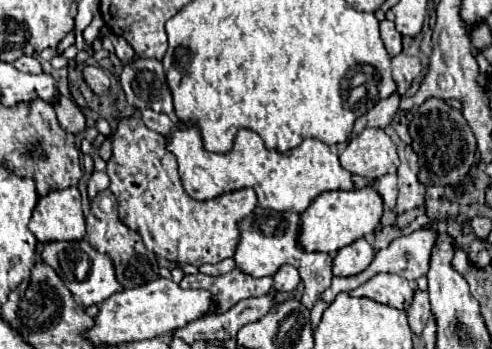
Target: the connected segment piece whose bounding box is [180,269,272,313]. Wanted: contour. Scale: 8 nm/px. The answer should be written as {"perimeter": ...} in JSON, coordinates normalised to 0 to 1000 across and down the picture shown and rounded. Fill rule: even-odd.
{"perimeter":[[[472,771],[467,782],[443,788],[443,794],[427,794],[411,782],[374,788],[374,799],[366,805],[366,822],[370,828],[423,828],[443,862],[443,885],[435,897],[455,897],[500,851],[541,845],[553,828],[553,794],[516,799],[508,788],[496,788],[484,771]]]}

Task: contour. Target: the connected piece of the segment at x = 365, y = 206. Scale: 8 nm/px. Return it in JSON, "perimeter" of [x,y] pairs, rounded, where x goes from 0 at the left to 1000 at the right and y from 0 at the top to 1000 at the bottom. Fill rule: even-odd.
{"perimeter":[[[740,536],[740,542],[720,542],[720,547],[663,547],[646,559],[634,587],[610,616],[610,708],[626,725],[650,719],[650,725],[683,725],[687,713],[720,696],[724,685],[736,685],[752,668],[772,639],[776,622],[776,564],[768,559],[764,542]]]}

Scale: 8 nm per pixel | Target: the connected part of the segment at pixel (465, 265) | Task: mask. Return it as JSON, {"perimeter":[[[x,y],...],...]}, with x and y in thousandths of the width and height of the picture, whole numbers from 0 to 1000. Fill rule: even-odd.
{"perimeter":[[[931,713],[923,728],[923,748],[919,748],[919,759],[923,759],[923,771],[935,782],[935,788],[943,788],[943,782],[951,782],[955,771],[955,748],[951,742],[949,725],[943,716]]]}

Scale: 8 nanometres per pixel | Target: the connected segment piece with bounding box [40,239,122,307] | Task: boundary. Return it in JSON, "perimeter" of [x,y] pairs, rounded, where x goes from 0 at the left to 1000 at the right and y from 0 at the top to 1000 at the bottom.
{"perimeter":[[[175,685],[89,696],[81,736],[85,736],[85,748],[93,759],[102,759],[122,788],[130,817],[146,834],[154,868],[167,874],[167,880],[199,874],[199,868],[215,862],[224,845],[232,845],[232,840],[240,840],[248,828],[248,817],[236,805],[232,759],[228,759],[224,736],[211,736],[195,713],[187,713],[187,702],[179,702]]]}

